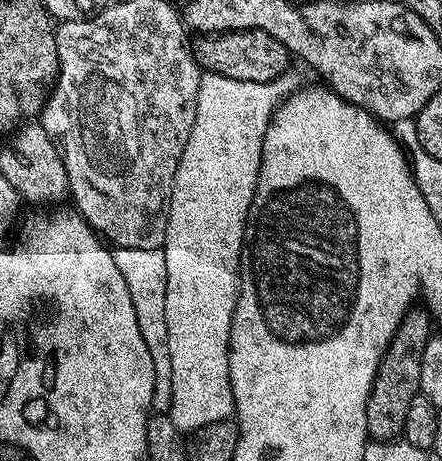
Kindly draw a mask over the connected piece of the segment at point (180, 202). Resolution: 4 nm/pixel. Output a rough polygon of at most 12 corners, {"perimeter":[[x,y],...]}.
{"perimeter":[[204,72],[177,163],[173,427],[234,414],[229,331],[263,136],[290,76]]}

